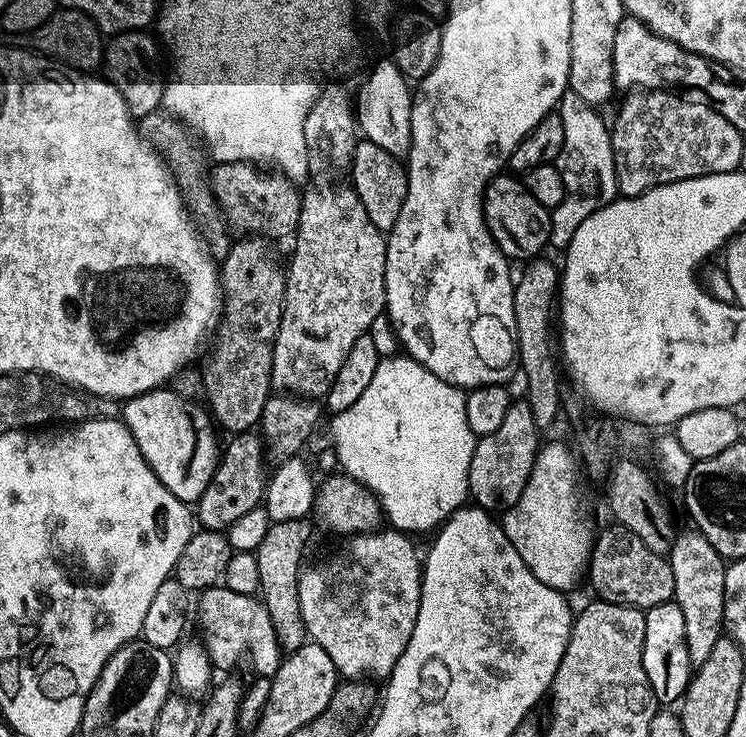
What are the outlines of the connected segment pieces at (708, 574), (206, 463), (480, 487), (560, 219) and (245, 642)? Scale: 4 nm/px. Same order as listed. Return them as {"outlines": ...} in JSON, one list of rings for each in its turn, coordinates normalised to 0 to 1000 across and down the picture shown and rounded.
{"outlines":[[[[936,719],[928,722],[913,720],[906,734],[901,737],[898,764],[903,773],[903,817],[914,828],[918,840],[920,877],[925,886],[929,905],[936,906],[941,898],[946,898],[948,889],[957,882],[962,866],[969,862],[971,848],[971,773],[973,761],[969,754],[962,753],[957,741]]],[[[216,524],[205,532],[193,532],[165,544],[164,569],[180,600],[185,600],[190,621],[206,638],[217,659],[223,659],[233,676],[257,687],[276,665],[292,628],[291,582],[286,566],[272,552],[268,555],[228,528]]],[[[697,540],[682,547],[678,567],[673,567],[673,578],[668,578],[662,589],[651,589],[639,596],[635,616],[630,621],[627,665],[631,677],[642,688],[655,692],[692,688],[694,676],[700,676],[700,665],[705,665],[705,654],[713,642],[718,616],[727,607],[725,598],[718,598],[718,590],[721,582],[716,573],[716,562],[706,541]]],[[[764,122],[757,125],[756,132],[752,133],[748,151],[759,182],[753,193],[753,209],[747,214],[744,224],[745,229],[753,236],[756,267],[747,282],[739,284],[740,305],[737,307],[735,330],[741,338],[745,335],[751,336],[749,339],[760,339],[769,323],[769,312],[775,312],[775,307],[780,307],[780,301],[786,301],[786,296],[791,296],[791,290],[796,290],[796,285],[807,285],[807,280],[812,280],[818,273],[827,270],[828,256],[826,254],[820,180],[812,163],[810,168],[808,160],[799,153],[803,151],[796,142],[775,133],[775,128],[769,128]]],[[[299,795],[275,798],[268,809],[268,858],[271,875],[283,896],[286,908],[296,906],[306,915],[311,905],[332,889],[338,906],[349,917],[363,920],[375,908],[378,883],[370,864],[371,843],[358,830],[354,817],[343,809],[314,806],[314,801]]]]}

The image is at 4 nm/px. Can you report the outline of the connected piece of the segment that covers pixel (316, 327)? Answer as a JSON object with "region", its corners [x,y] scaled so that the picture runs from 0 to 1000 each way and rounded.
{"region":[[[461,248],[424,250],[420,255],[412,256],[409,254],[406,256],[402,273],[402,305],[397,308],[394,330],[397,330],[397,338],[391,342],[391,354],[385,354],[383,358],[381,419],[378,421],[378,431],[375,433],[375,446],[367,464],[365,520],[371,528],[394,537],[403,540],[434,540],[438,539],[442,524],[453,507],[453,502],[458,502],[458,491],[464,491],[464,480],[469,480],[469,469],[475,469],[475,464],[480,464],[480,459],[495,455],[500,449],[499,438],[508,429],[512,429],[512,425],[516,422],[515,400],[517,399],[517,383],[515,381],[515,373],[517,372],[517,339],[520,338],[520,328],[516,316],[509,315],[507,307],[501,307],[501,301],[496,301],[496,294],[491,292],[491,285],[487,282],[477,259],[465,248]]]}

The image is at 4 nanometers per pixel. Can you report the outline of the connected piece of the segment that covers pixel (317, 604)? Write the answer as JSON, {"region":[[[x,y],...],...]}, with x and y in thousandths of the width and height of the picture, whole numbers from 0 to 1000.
{"region":[[[532,718],[476,723],[465,733],[460,742],[448,745],[434,760],[416,769],[412,767],[403,775],[403,833],[399,841],[413,856],[412,867],[442,887],[452,913],[462,924],[515,925],[524,917],[534,893],[539,893],[539,882],[544,882],[550,860],[555,860],[564,814],[566,760],[551,735],[554,731]]]}

